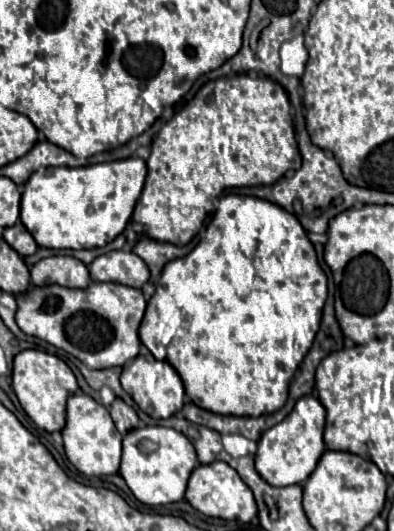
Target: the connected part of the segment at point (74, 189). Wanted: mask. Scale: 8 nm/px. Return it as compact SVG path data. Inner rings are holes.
M138 156L82 168L40 168L24 186L20 220L38 246L56 250L102 248L124 232L146 175L146 161Z

